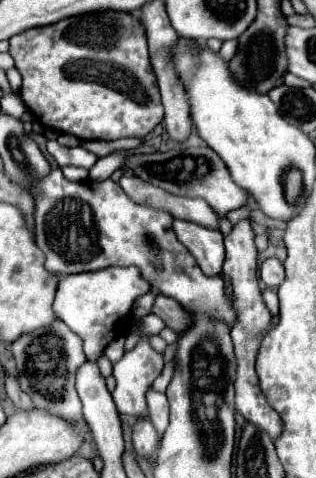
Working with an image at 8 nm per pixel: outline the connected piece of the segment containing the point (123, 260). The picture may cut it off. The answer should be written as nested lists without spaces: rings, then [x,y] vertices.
[[[60,168],[32,182],[36,202],[36,244],[46,254],[46,270],[58,276],[102,270],[108,266],[136,266],[140,276],[164,296],[176,298],[184,308],[200,310],[234,324],[232,302],[224,294],[222,278],[208,278],[188,248],[176,240],[172,216],[166,210],[132,202],[118,182],[70,182]]]

